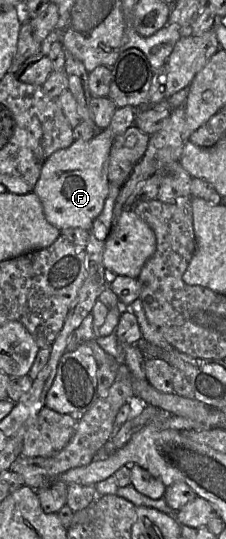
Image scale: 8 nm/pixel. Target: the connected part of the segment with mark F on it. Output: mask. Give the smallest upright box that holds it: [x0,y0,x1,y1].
[34,106,136,230]

